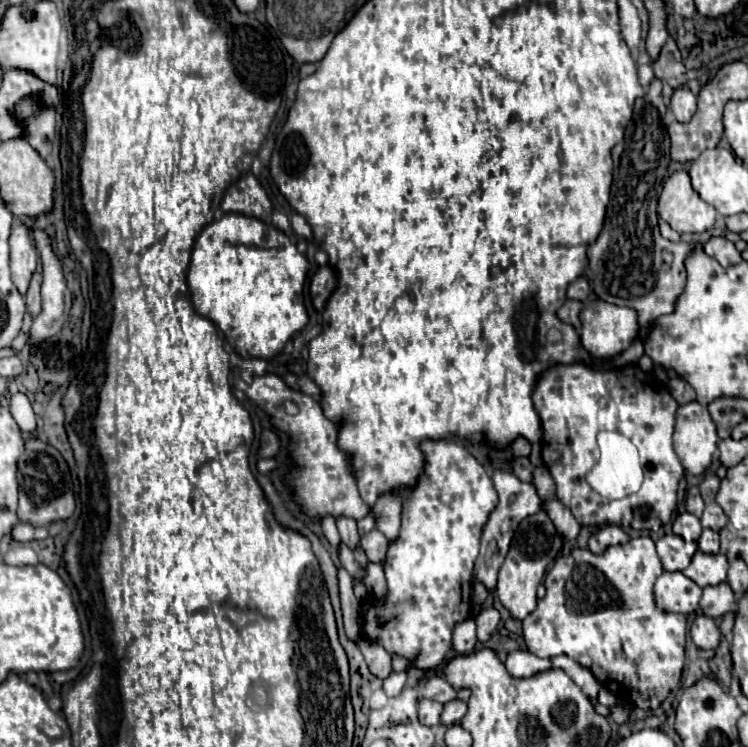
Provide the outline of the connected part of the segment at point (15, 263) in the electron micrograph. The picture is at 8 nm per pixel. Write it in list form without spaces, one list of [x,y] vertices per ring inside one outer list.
[[[26,223],[12,227],[10,267],[12,267],[14,283],[16,283],[18,291],[24,295],[28,289],[28,283],[30,283],[30,277],[38,267],[38,251],[36,251],[36,245],[32,239],[32,229]]]

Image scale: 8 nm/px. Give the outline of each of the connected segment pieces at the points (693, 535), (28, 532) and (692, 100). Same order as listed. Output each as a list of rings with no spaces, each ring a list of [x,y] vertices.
[[[680,513],[674,519],[674,533],[680,535],[684,541],[698,541],[702,527],[700,527],[700,519],[692,513]]]
[[[18,523],[18,525],[12,529],[12,539],[18,541],[18,543],[28,543],[28,541],[46,539],[46,537],[48,537],[46,527],[32,527],[32,525],[28,525],[28,523]]]
[[[688,87],[674,89],[672,99],[670,99],[670,111],[682,123],[692,119],[692,115],[696,113],[696,97],[692,95],[692,91]]]

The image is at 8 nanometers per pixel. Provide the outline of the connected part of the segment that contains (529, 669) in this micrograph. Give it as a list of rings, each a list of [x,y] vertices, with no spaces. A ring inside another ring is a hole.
[[[514,651],[508,655],[506,659],[506,669],[512,677],[516,679],[524,679],[524,677],[532,677],[536,673],[548,671],[552,667],[550,659],[540,659],[528,651]]]

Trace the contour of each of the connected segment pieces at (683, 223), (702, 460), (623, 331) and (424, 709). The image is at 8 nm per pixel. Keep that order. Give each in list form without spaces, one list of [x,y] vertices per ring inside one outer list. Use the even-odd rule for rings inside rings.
[[[676,171],[668,177],[658,213],[678,233],[702,233],[716,221],[716,209],[698,197],[686,171]]]
[[[696,401],[680,405],[674,425],[674,451],[684,469],[692,475],[702,475],[716,453],[716,425],[706,407]]]
[[[592,301],[588,303],[582,313],[580,313],[580,321],[582,321],[582,345],[584,349],[602,361],[610,361],[612,357],[620,355],[622,351],[626,351],[630,347],[630,343],[634,341],[636,333],[638,333],[638,315],[634,309],[630,307],[616,307],[612,303],[606,301]]]
[[[420,699],[418,705],[418,717],[424,725],[440,725],[440,713],[442,713],[442,703],[432,701],[432,699]]]

